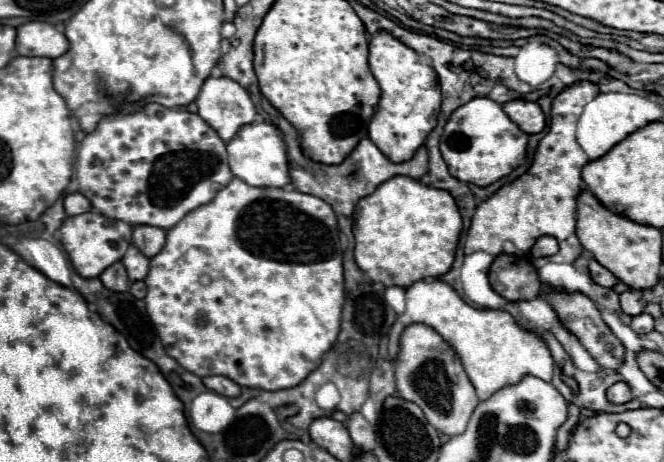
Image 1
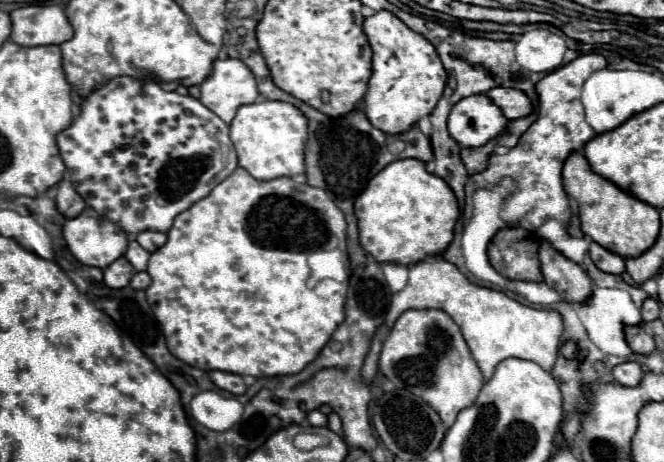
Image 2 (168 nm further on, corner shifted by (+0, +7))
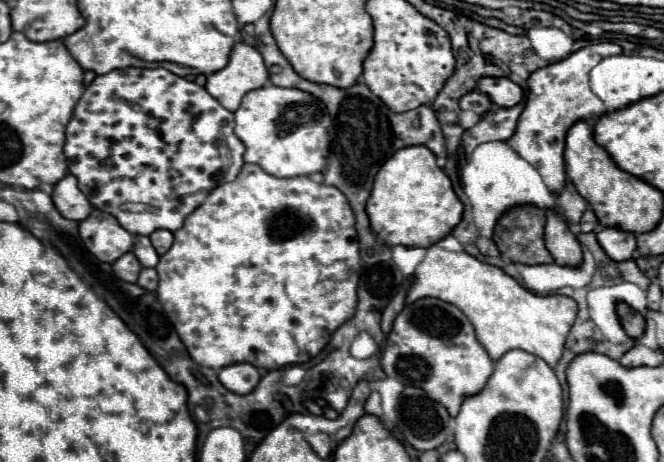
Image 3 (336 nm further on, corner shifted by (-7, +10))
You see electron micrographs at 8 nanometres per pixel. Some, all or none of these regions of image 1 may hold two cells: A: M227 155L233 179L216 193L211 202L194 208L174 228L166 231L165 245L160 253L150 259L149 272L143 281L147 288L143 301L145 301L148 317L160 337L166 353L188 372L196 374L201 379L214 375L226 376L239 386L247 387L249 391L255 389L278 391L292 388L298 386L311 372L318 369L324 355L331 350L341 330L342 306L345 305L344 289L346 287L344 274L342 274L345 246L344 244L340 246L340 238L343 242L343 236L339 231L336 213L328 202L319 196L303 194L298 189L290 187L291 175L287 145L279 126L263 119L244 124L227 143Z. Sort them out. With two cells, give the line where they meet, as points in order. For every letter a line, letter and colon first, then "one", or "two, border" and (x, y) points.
A: two, border (233, 177), (239, 177), (249, 185), (289, 187)

